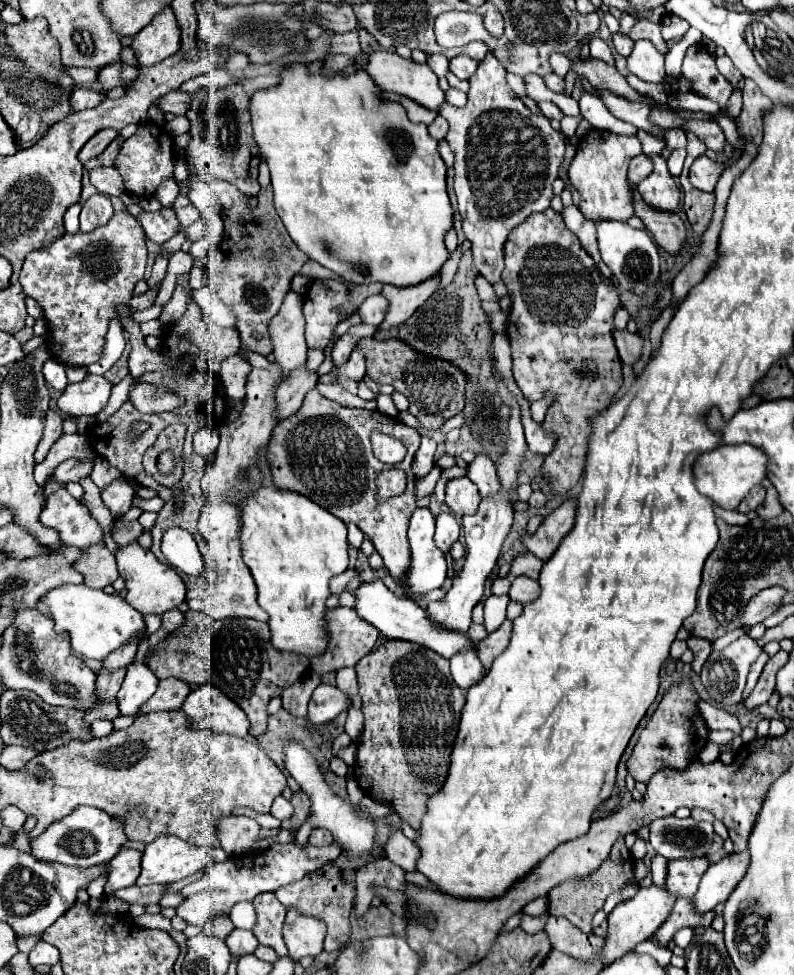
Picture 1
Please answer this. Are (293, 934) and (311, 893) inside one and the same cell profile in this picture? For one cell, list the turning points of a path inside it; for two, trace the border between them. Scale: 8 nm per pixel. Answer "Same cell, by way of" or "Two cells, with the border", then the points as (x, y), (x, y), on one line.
Two cells, with the border (287, 909), (297, 908), (304, 914), (325, 920), (327, 934), (323, 950)

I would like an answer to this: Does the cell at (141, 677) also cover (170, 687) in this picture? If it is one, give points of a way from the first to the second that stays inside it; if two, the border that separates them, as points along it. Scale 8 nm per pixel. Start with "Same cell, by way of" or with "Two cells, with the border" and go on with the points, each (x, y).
Two cells, with the border (139, 711), (140, 706), (142, 706), (144, 702), (147, 702), (154, 695), (154, 692), (156, 692), (159, 680)

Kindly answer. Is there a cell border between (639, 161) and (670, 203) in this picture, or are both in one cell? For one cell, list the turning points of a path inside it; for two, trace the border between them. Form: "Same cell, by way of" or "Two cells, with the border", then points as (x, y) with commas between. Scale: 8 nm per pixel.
Two cells, with the border (635, 188), (640, 182), (648, 179), (648, 176), (651, 176), (651, 173), (654, 171), (654, 165), (650, 156)

